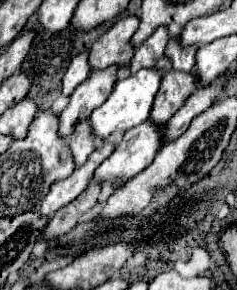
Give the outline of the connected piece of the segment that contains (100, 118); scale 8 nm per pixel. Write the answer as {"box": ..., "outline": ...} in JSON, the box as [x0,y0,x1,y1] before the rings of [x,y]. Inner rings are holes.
{"box":[90,69,164,139],"outline":[[[140,69],[136,75],[130,75],[130,77],[122,79],[122,81],[118,81],[116,87],[112,89],[110,97],[104,101],[104,105],[94,109],[92,115],[90,115],[90,125],[92,125],[94,135],[98,139],[106,139],[114,131],[128,131],[132,127],[144,123],[150,117],[152,101],[154,101],[156,93],[158,93],[162,75],[164,75],[162,69]]]}

